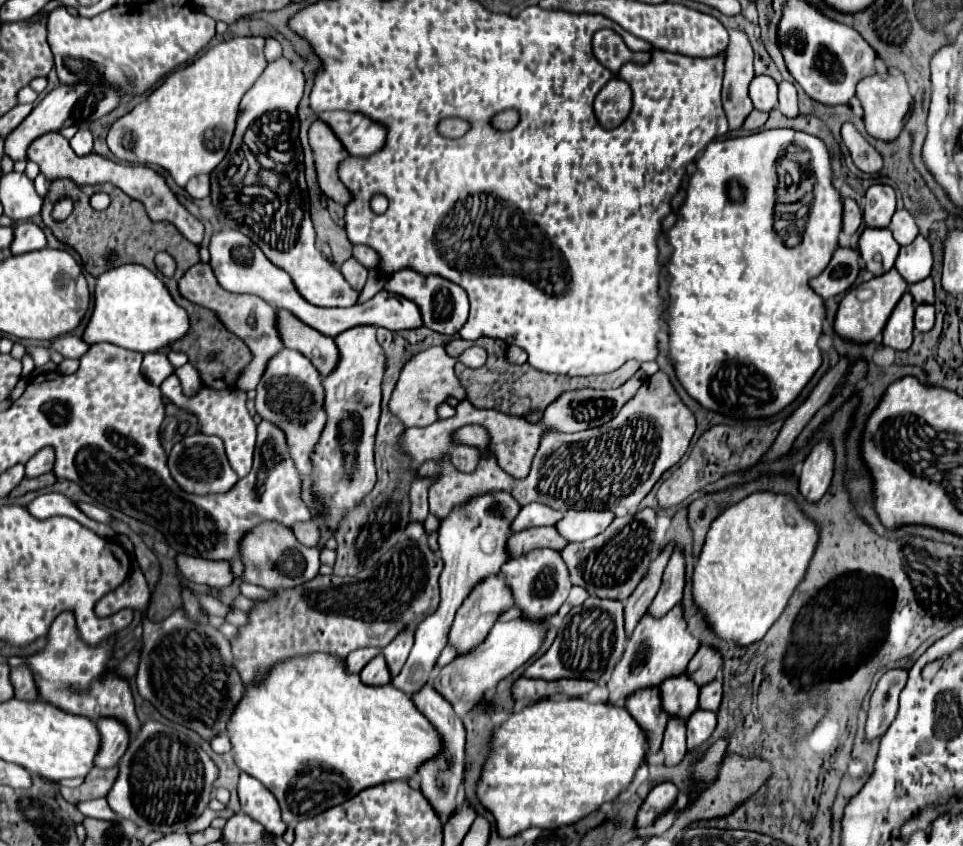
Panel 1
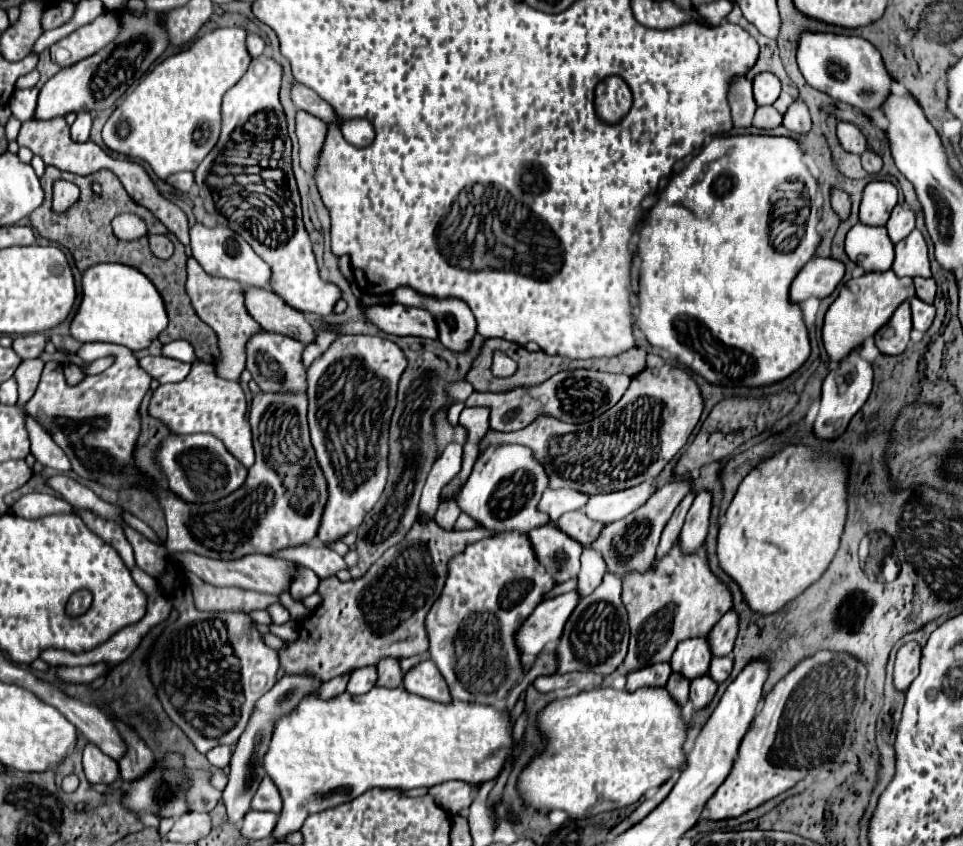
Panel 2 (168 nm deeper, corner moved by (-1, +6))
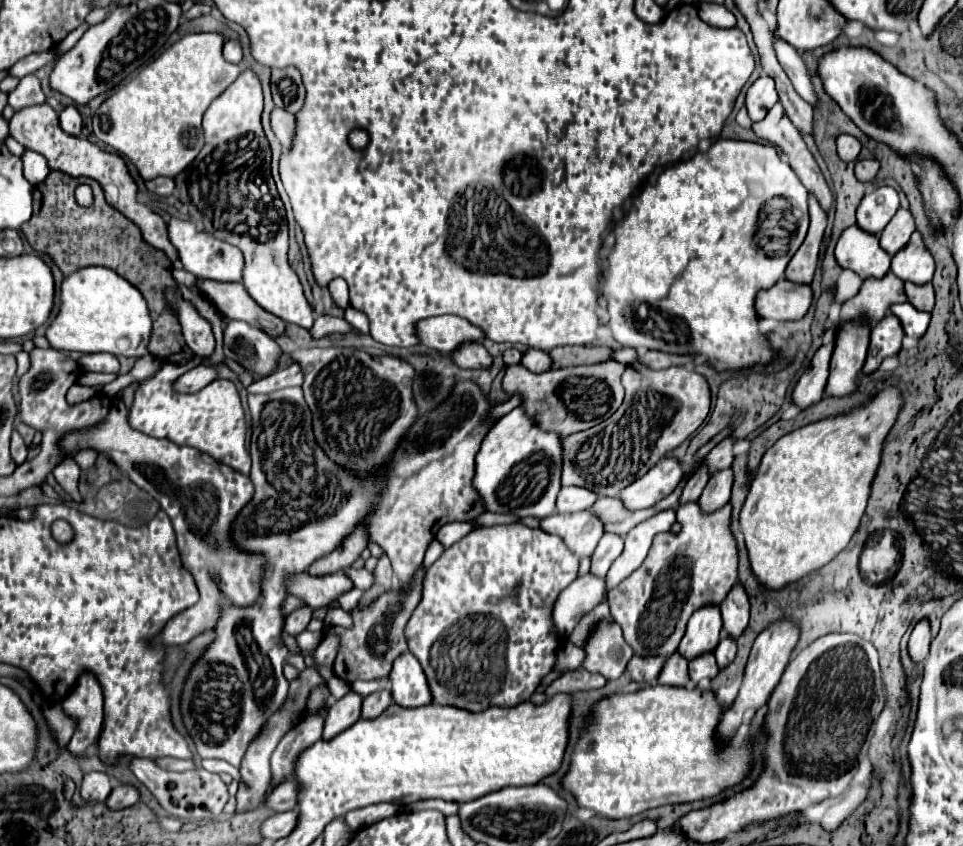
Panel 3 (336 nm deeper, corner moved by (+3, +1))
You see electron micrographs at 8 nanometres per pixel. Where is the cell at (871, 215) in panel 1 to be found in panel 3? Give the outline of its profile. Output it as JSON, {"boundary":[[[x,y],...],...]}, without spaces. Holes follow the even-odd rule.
{"boundary":[[[883,186],[883,188],[863,196],[861,204],[857,206],[857,224],[871,234],[879,234],[879,232],[883,232],[887,222],[891,222],[891,218],[895,216],[897,210],[899,210],[897,190]],[[879,196],[885,198],[883,204],[877,204]]]}

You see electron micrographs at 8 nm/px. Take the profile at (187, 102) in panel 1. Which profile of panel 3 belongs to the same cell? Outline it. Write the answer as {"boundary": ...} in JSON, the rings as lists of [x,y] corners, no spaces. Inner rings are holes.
{"boundary":[[[221,34],[183,36],[156,59],[145,64],[139,72],[123,80],[113,96],[109,96],[97,108],[97,114],[93,114],[93,134],[119,154],[127,156],[135,164],[143,180],[153,180],[157,176],[175,178],[193,162],[193,158],[203,148],[203,112],[241,74],[241,68],[237,64],[231,64],[223,58],[223,42],[225,38]]]}

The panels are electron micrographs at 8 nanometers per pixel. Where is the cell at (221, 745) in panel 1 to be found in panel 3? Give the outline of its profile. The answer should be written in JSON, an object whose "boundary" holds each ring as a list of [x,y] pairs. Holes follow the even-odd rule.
{"boundary":[[[203,760],[201,766],[203,766],[205,770],[209,770],[209,772],[215,772],[215,774],[223,774],[223,772],[227,772],[227,774],[233,776],[233,780],[238,782],[241,780],[239,770],[233,768],[231,764],[227,764],[227,762],[223,762],[223,760]]]}

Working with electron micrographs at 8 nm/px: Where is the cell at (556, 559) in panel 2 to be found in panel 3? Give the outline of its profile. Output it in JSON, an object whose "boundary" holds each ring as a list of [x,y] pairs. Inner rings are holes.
{"boundary":[[[589,510],[573,514],[551,514],[541,522],[541,528],[549,534],[557,534],[565,544],[581,558],[591,556],[597,542],[605,534],[603,522]]]}

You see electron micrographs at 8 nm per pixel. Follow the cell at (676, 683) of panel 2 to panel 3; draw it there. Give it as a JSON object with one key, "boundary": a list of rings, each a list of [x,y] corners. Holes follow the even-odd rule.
{"boundary":[[[673,652],[671,656],[667,656],[657,682],[667,684],[667,686],[687,686],[687,682],[689,682],[687,662],[689,662],[687,658],[681,658],[681,654]]]}

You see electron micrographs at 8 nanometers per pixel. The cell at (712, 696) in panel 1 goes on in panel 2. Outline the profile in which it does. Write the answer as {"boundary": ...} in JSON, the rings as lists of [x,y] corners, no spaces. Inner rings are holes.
{"boundary":[[[713,657],[711,665],[709,665],[709,677],[713,677],[713,681],[717,681],[717,685],[721,685],[729,673],[731,673],[733,661],[729,657]]]}

